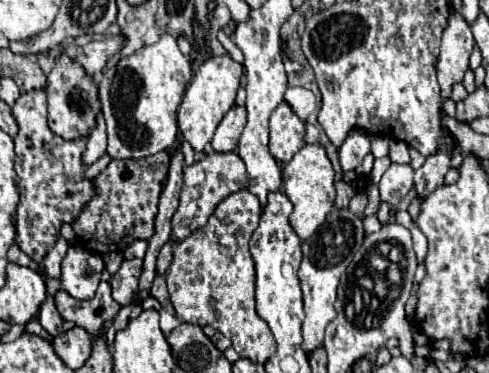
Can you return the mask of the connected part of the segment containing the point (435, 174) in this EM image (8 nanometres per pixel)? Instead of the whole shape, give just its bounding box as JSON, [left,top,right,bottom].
[414,153,450,197]

